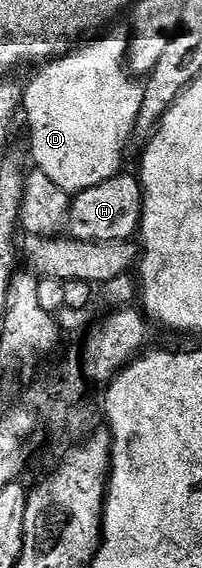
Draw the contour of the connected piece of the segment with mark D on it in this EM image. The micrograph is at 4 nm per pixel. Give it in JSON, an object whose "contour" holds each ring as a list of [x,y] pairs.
{"contour":[[[124,31],[106,34],[92,37],[70,54],[48,61],[40,69],[44,70],[26,83],[23,92],[21,110],[24,115],[27,113],[32,163],[57,188],[72,196],[120,174],[141,112],[145,86],[127,68]]]}

